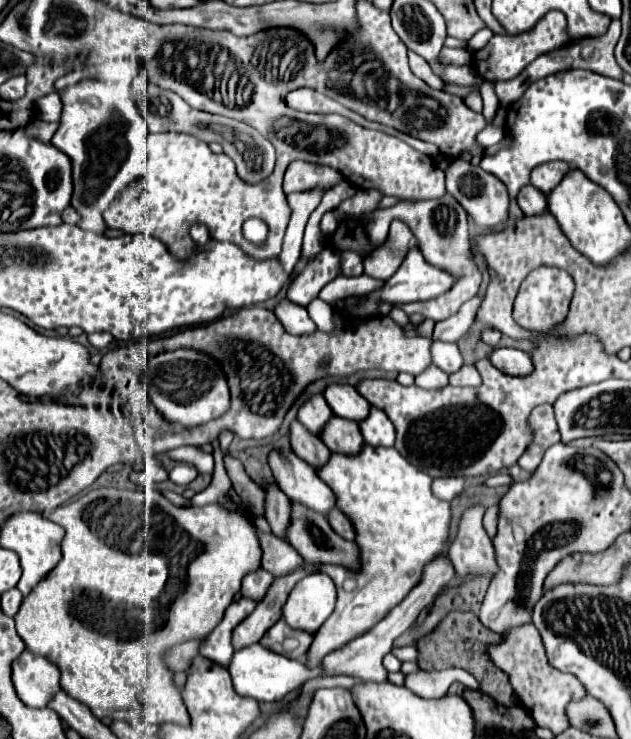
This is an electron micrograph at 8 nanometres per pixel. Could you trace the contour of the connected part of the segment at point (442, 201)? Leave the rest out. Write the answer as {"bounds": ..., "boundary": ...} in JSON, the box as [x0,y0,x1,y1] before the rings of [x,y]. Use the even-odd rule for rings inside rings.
{"bounds":[365,194,481,322],"boundary":[[[445,194],[437,200],[401,200],[395,208],[379,209],[373,212],[367,221],[365,221],[366,232],[370,241],[374,246],[381,245],[387,237],[390,223],[393,219],[403,220],[405,224],[409,224],[409,228],[413,230],[415,238],[419,240],[419,246],[423,250],[423,256],[429,264],[443,268],[455,276],[459,276],[461,280],[443,296],[425,300],[425,302],[409,302],[399,306],[405,314],[423,314],[425,318],[431,318],[435,322],[445,320],[453,314],[457,314],[457,310],[461,308],[463,302],[471,300],[481,284],[481,270],[477,268],[477,264],[471,260],[471,244],[469,244],[469,230],[467,230],[467,212],[463,210],[463,206],[451,196]]]}

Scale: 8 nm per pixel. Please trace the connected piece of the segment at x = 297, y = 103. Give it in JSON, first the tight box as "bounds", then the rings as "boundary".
{"bounds":[287,88,385,130],"boundary":[[[301,88],[301,90],[293,90],[287,94],[287,106],[301,110],[301,112],[315,112],[315,114],[341,114],[349,120],[353,120],[355,124],[361,124],[363,128],[373,128],[373,130],[385,130],[385,126],[367,122],[365,118],[361,118],[359,114],[343,108],[339,102],[327,98],[325,94],[319,94],[317,90],[311,88]]]}

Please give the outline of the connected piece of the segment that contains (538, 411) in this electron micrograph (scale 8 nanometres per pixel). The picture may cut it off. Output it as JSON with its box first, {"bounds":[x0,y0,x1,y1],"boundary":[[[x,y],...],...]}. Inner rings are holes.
{"bounds":[519,404,559,472],"boundary":[[[545,404],[545,406],[537,406],[529,420],[527,420],[531,432],[533,432],[533,440],[529,444],[529,448],[523,452],[523,456],[519,458],[519,466],[523,470],[529,470],[533,472],[539,464],[541,464],[541,458],[545,454],[545,450],[553,444],[559,442],[559,432],[557,432],[557,422],[555,422],[555,416],[553,416],[553,408],[551,404]]]}

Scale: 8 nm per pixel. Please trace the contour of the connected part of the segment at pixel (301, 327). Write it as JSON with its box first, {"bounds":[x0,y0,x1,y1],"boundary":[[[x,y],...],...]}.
{"bounds":[273,298,317,334],"boundary":[[[283,298],[275,308],[273,314],[277,314],[277,320],[283,324],[283,328],[289,334],[305,334],[305,332],[315,332],[317,326],[309,318],[307,310],[303,306],[293,304],[291,300]]]}

